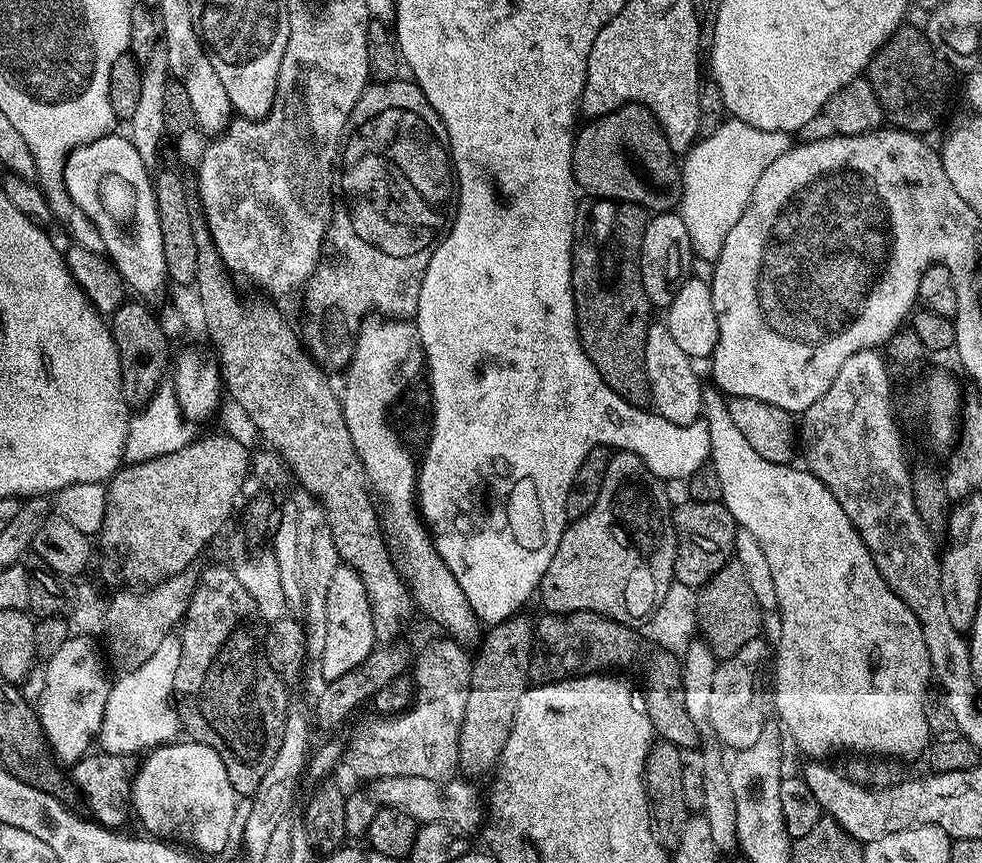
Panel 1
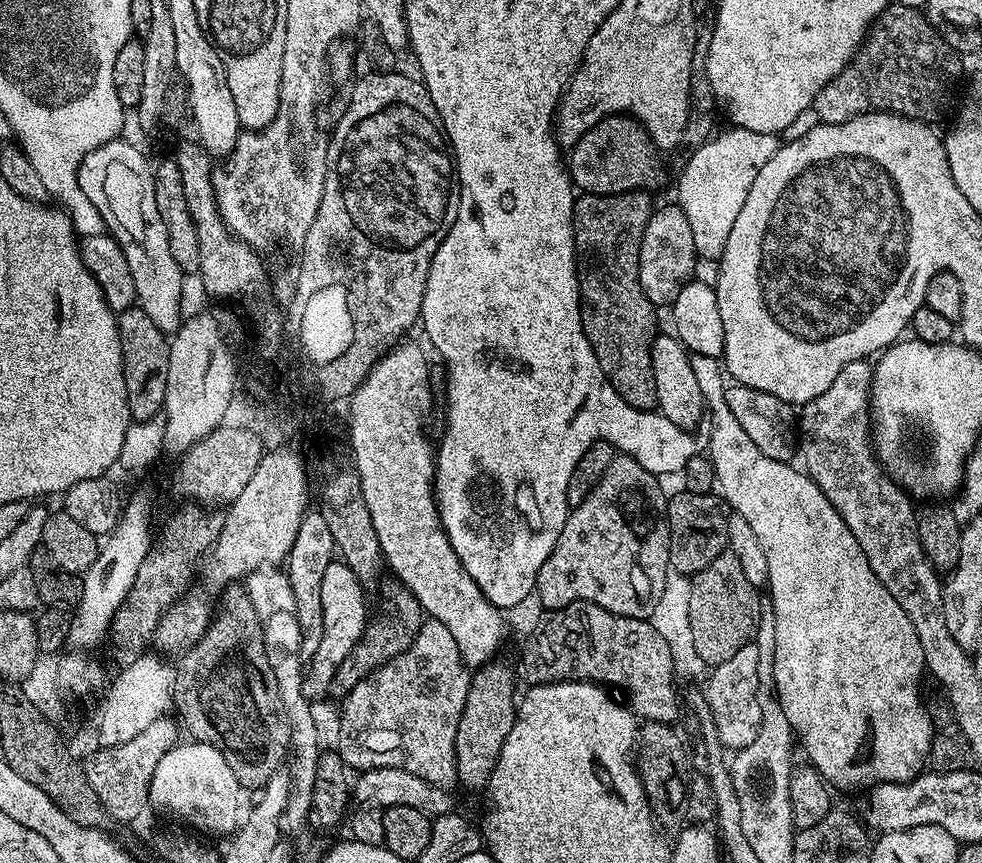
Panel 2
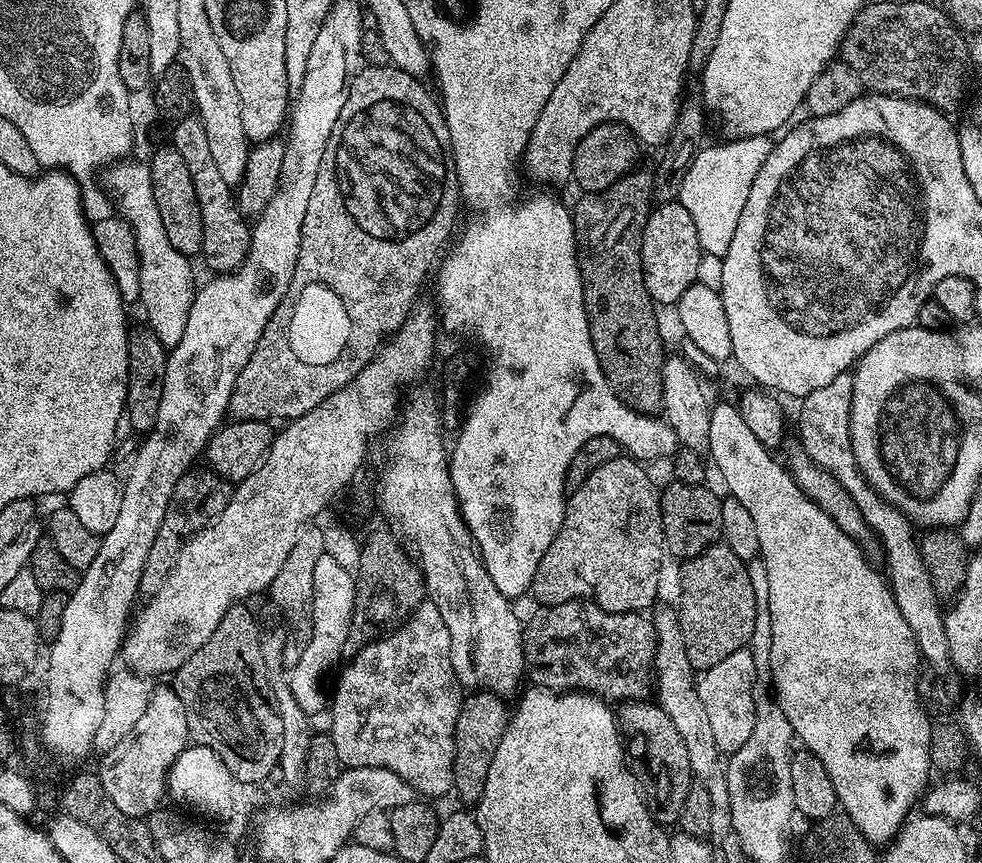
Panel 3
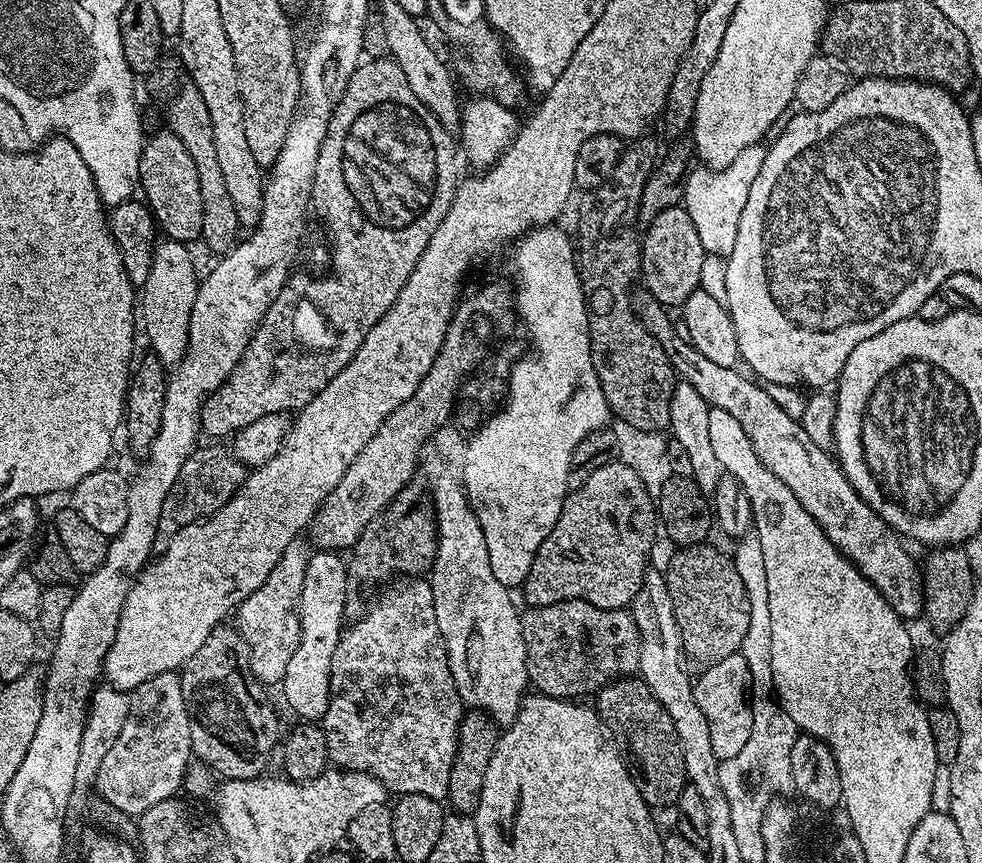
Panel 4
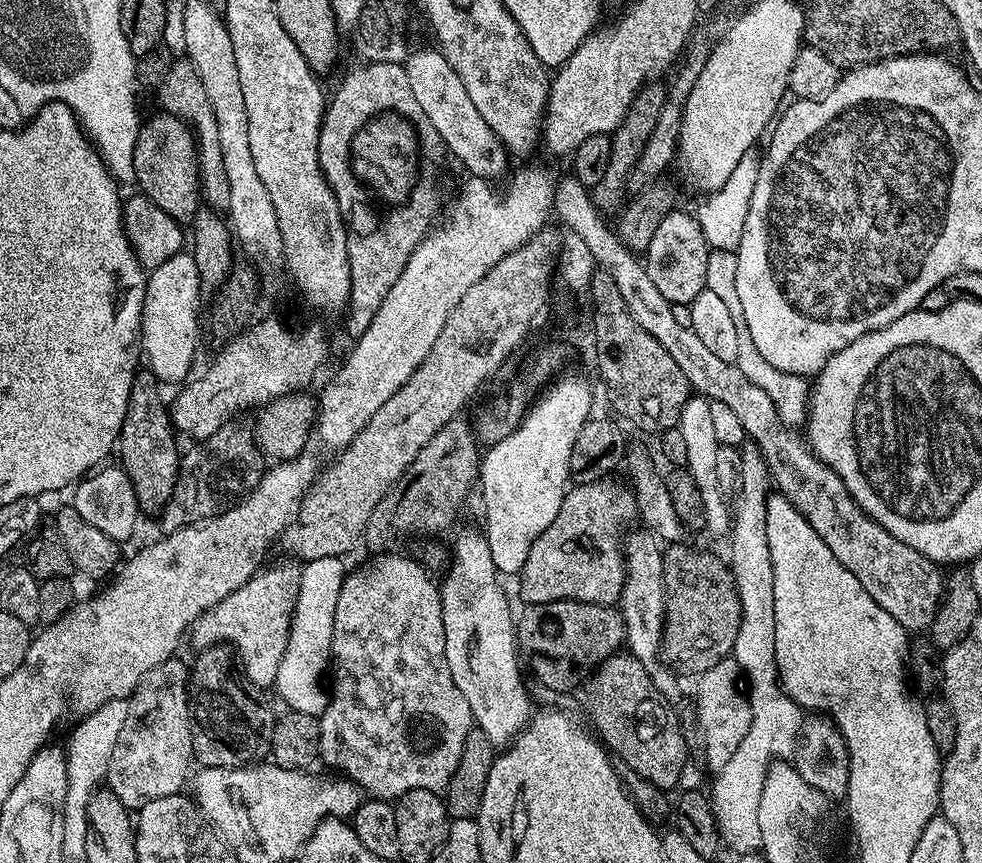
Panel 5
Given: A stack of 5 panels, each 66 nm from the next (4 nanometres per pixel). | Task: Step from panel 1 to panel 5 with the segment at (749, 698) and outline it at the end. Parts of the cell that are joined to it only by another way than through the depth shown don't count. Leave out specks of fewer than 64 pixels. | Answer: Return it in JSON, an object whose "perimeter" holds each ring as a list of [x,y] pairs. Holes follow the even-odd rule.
{"perimeter":[[[729,658],[710,666],[695,681],[696,684],[696,720],[700,723],[700,736],[704,739],[704,760],[718,773],[730,762],[730,757],[738,751],[746,730],[750,730],[752,707],[745,689],[742,687],[742,670],[735,658]]]}

